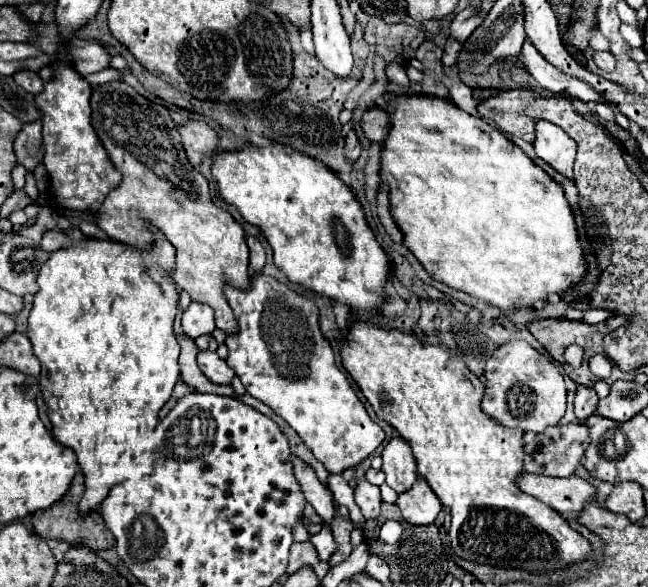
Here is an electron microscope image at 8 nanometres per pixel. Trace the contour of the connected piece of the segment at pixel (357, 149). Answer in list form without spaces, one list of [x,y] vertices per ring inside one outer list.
[[[351,132],[351,134],[347,134],[347,140],[345,140],[345,158],[349,160],[349,162],[355,162],[357,158],[359,158],[359,154],[361,154],[361,146],[359,146],[359,140],[357,140],[357,136]]]

